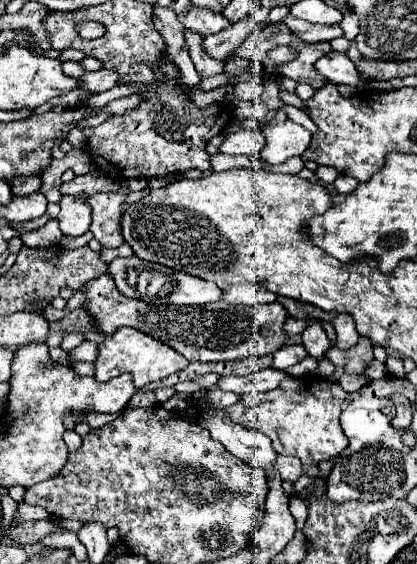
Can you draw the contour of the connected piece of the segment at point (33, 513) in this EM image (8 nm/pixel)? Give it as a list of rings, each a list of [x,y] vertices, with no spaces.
[[[20,503],[18,505],[18,513],[16,513],[16,519],[18,521],[30,521],[30,519],[48,519],[50,513],[42,507],[32,507],[28,503]]]

